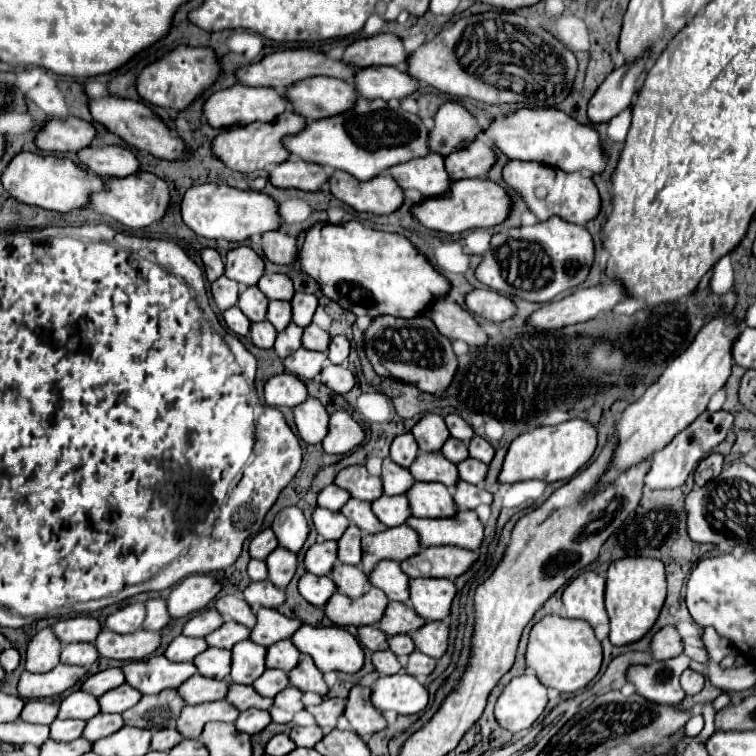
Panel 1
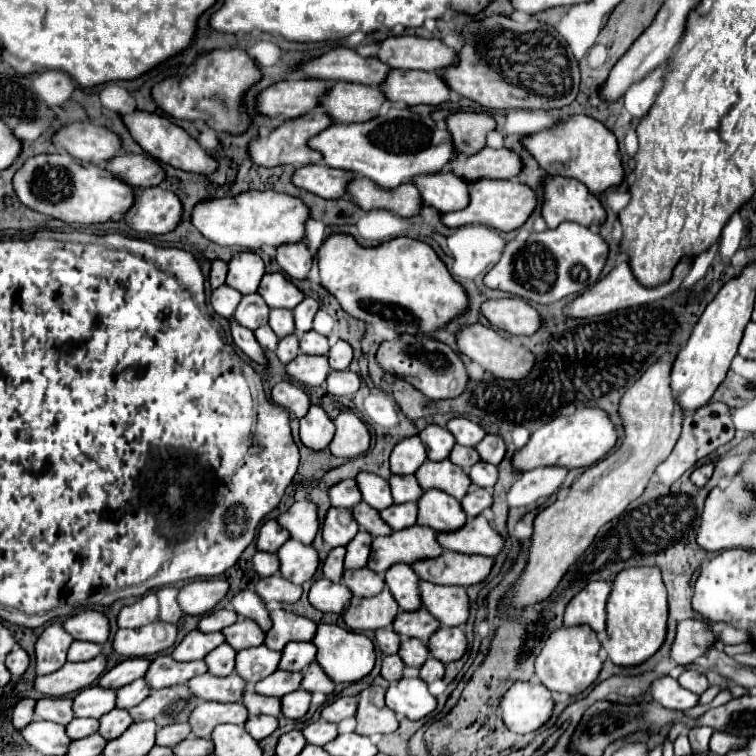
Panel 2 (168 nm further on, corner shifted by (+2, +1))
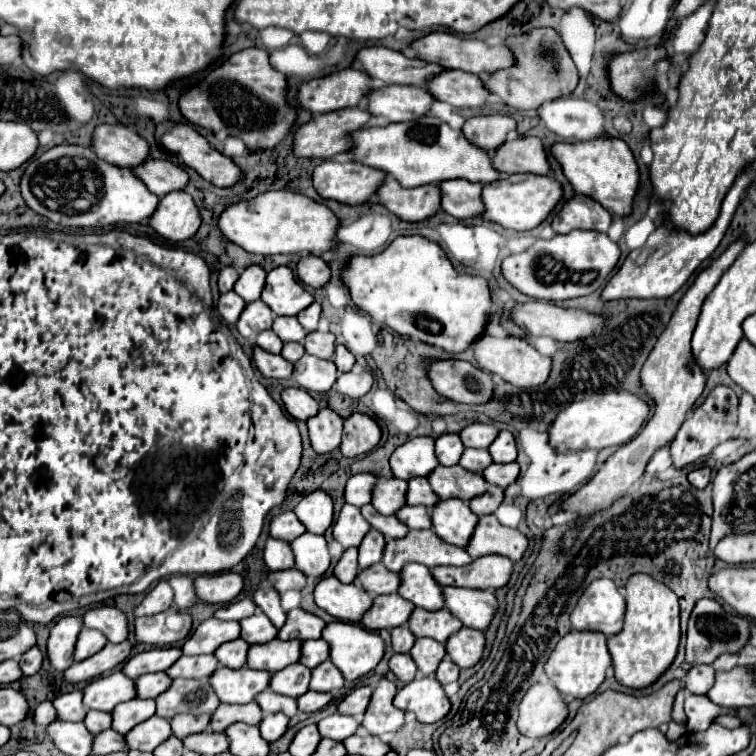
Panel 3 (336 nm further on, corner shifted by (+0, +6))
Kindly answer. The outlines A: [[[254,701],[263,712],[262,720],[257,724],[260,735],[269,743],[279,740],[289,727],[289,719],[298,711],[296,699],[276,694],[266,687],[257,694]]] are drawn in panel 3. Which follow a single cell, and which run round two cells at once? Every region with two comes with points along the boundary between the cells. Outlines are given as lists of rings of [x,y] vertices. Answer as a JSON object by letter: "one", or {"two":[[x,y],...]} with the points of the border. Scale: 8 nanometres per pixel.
{"A":{"two":[[263,715],[280,711],[289,718]]}}

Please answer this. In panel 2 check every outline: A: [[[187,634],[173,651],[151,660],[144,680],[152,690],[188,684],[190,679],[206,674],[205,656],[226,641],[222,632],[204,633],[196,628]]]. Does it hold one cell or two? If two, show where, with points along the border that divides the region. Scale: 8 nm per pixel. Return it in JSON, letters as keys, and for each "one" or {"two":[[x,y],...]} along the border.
{"A":{"two":[[170,652],[170,655],[179,661],[203,660]]}}

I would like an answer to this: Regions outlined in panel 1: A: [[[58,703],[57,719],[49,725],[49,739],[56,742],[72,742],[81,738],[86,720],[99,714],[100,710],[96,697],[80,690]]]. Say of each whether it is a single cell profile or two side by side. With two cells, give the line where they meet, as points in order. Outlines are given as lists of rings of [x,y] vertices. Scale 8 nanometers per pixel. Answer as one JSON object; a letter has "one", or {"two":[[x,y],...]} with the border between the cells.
{"A":{"two":[[57,719],[79,718],[85,721]]}}

